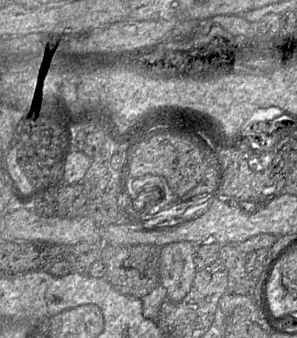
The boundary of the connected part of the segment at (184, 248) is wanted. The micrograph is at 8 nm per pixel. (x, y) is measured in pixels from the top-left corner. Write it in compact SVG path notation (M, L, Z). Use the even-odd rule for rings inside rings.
M173 242L160 248L160 284L167 291L168 300L180 302L188 294L197 270L194 244Z

